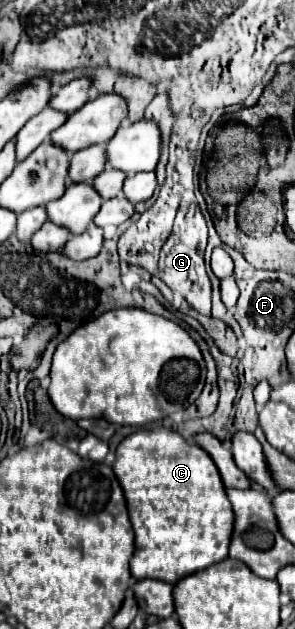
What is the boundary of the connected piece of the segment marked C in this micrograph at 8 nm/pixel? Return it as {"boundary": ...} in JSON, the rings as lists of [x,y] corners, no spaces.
{"boundary":[[[141,429],[117,447],[113,471],[125,491],[135,531],[131,575],[177,583],[183,577],[227,559],[233,509],[227,501],[219,469],[197,443],[187,443],[171,429]]]}

